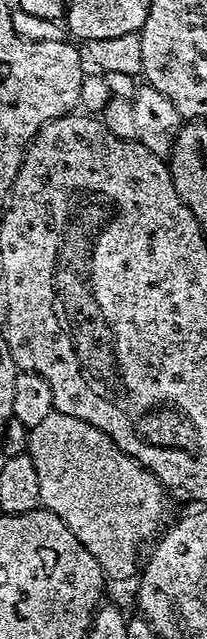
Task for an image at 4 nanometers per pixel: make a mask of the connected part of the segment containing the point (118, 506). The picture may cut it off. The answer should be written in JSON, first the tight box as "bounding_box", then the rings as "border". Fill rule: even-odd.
{"bounding_box":[26,410,166,581],"border":[[[53,410],[43,422],[38,422],[38,426],[34,426],[26,437],[27,455],[32,457],[38,470],[41,505],[58,518],[62,518],[62,522],[66,522],[74,538],[78,538],[78,542],[82,542],[82,546],[86,546],[86,550],[94,554],[109,581],[128,580],[132,575],[133,579],[138,572],[136,555],[139,554],[140,547],[161,531],[164,496],[166,497],[164,485],[139,462],[131,460],[105,432],[73,416]]]}

